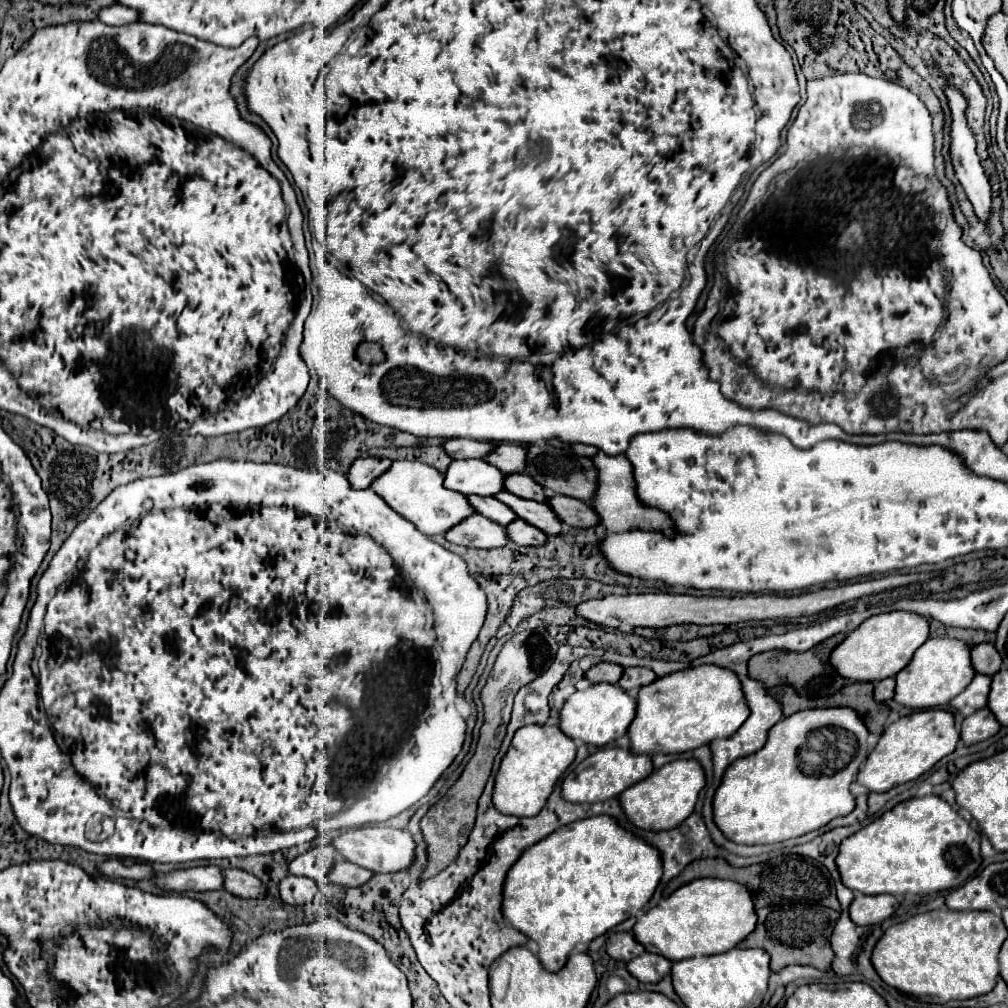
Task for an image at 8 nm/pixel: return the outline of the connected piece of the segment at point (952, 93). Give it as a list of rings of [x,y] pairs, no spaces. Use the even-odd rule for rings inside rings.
[[[929,66],[929,70],[933,72],[933,76],[937,78],[939,86],[943,88],[945,96],[947,96],[947,104],[949,104],[949,110],[951,110],[951,146],[949,146],[949,154],[951,154],[951,162],[955,166],[955,174],[961,182],[961,186],[965,188],[973,208],[975,208],[975,214],[979,220],[987,220],[989,218],[989,212],[991,212],[991,186],[989,186],[989,178],[985,176],[985,170],[981,166],[981,160],[975,152],[975,136],[971,136],[971,128],[965,120],[965,110],[967,110],[967,98],[963,96],[963,92],[957,90],[957,86],[951,86],[945,82],[941,70],[937,70],[937,66]]]

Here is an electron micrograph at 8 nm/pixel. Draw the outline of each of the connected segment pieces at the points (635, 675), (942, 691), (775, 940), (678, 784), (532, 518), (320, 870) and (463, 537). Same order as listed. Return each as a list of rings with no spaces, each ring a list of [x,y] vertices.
[[[625,668],[623,676],[621,676],[621,680],[619,680],[619,686],[621,686],[625,692],[629,692],[629,696],[635,698],[637,692],[639,692],[639,688],[651,684],[655,678],[657,678],[655,672],[649,670],[649,668]]]
[[[929,638],[917,648],[911,662],[895,676],[895,696],[893,700],[909,708],[935,708],[945,706],[953,700],[975,676],[969,646],[963,640],[951,638]]]
[[[789,904],[775,908],[757,910],[757,926],[755,930],[737,946],[739,948],[763,948],[771,956],[771,970],[779,972],[789,964],[813,966],[817,970],[829,970],[833,962],[833,950],[829,946],[829,938],[839,918],[839,912],[811,904]]]
[[[673,760],[659,770],[653,770],[651,776],[641,780],[639,784],[633,784],[625,792],[619,794],[621,808],[627,816],[627,820],[641,828],[651,832],[671,830],[679,826],[685,818],[691,816],[699,790],[705,786],[705,772],[697,760]]]
[[[507,490],[499,492],[499,496],[495,496],[495,498],[501,500],[503,504],[507,504],[517,514],[517,518],[523,518],[525,522],[533,524],[547,536],[555,536],[563,530],[563,524],[557,520],[557,516],[551,512],[551,508],[547,504],[541,504],[535,500],[523,500],[515,494],[509,494]]]
[[[317,844],[309,848],[305,854],[297,856],[289,864],[289,874],[307,876],[315,880],[319,886],[327,884],[327,870],[333,866],[337,852],[331,844]]]
[[[479,514],[467,516],[467,520],[455,524],[455,528],[445,534],[445,538],[453,544],[471,548],[499,548],[509,542],[507,532],[501,524]]]

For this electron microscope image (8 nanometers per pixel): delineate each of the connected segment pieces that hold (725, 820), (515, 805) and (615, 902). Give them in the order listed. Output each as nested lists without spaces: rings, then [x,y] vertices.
[[[851,708],[801,710],[779,720],[767,734],[767,744],[759,752],[735,760],[723,774],[713,796],[715,826],[735,844],[775,844],[817,830],[833,818],[847,816],[855,808],[849,784],[855,780],[861,762],[869,754],[867,736],[869,732],[861,716]]]
[[[533,724],[533,726],[519,728],[495,774],[495,786],[493,786],[495,808],[503,814],[535,816],[545,806],[559,776],[573,762],[575,752],[577,750],[575,750],[573,740],[567,738],[559,730],[559,726]]]
[[[593,816],[567,824],[523,850],[505,876],[503,916],[537,942],[543,968],[559,972],[577,944],[589,944],[641,910],[659,880],[657,848],[623,830],[611,816]]]

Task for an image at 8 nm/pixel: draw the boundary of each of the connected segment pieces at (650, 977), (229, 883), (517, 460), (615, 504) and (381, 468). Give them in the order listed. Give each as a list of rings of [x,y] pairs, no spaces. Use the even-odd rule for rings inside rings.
[[[643,952],[643,956],[637,956],[635,960],[627,962],[627,972],[635,976],[639,982],[659,982],[663,976],[671,972],[671,964],[667,958]]]
[[[225,868],[223,870],[223,890],[241,898],[259,898],[263,894],[263,884],[245,870]]]
[[[499,444],[491,450],[491,456],[485,458],[485,462],[489,462],[491,466],[499,468],[503,474],[509,472],[525,472],[525,450],[523,446],[517,444]],[[503,464],[511,464],[511,466],[503,466]]]
[[[603,452],[593,456],[595,468],[599,468],[599,488],[595,490],[595,500],[589,500],[591,508],[597,512],[601,524],[611,532],[625,532],[631,528],[643,528],[643,530],[659,530],[665,536],[675,534],[675,526],[669,520],[669,516],[657,508],[645,508],[637,494],[635,494],[635,482],[631,476],[631,464],[623,454],[607,456]]]
[[[373,456],[357,458],[347,472],[347,480],[353,488],[369,488],[371,482],[377,476],[381,476],[389,466],[391,466],[389,458],[373,458]]]

